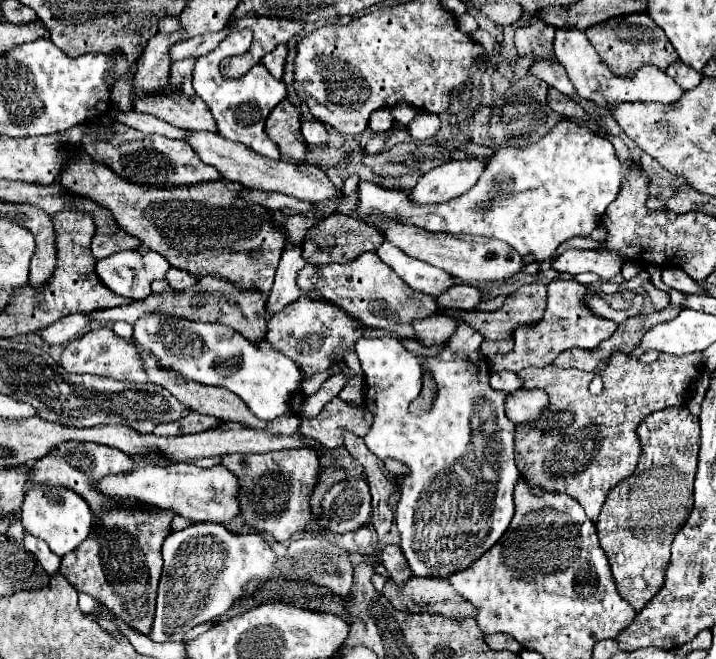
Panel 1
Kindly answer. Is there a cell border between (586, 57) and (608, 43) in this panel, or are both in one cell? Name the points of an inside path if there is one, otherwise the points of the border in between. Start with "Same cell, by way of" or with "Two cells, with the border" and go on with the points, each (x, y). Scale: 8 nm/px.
Two cells, with the border (585, 32), (589, 43), (591, 43), (599, 57), (615, 75), (630, 75), (648, 64), (654, 65), (665, 72)

